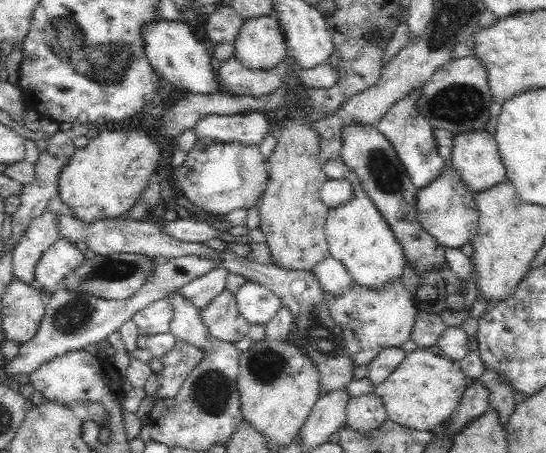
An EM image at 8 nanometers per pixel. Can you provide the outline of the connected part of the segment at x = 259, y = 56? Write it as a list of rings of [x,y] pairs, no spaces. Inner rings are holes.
[[[271,16],[247,19],[235,39],[235,57],[253,71],[270,71],[289,55],[278,20]]]

